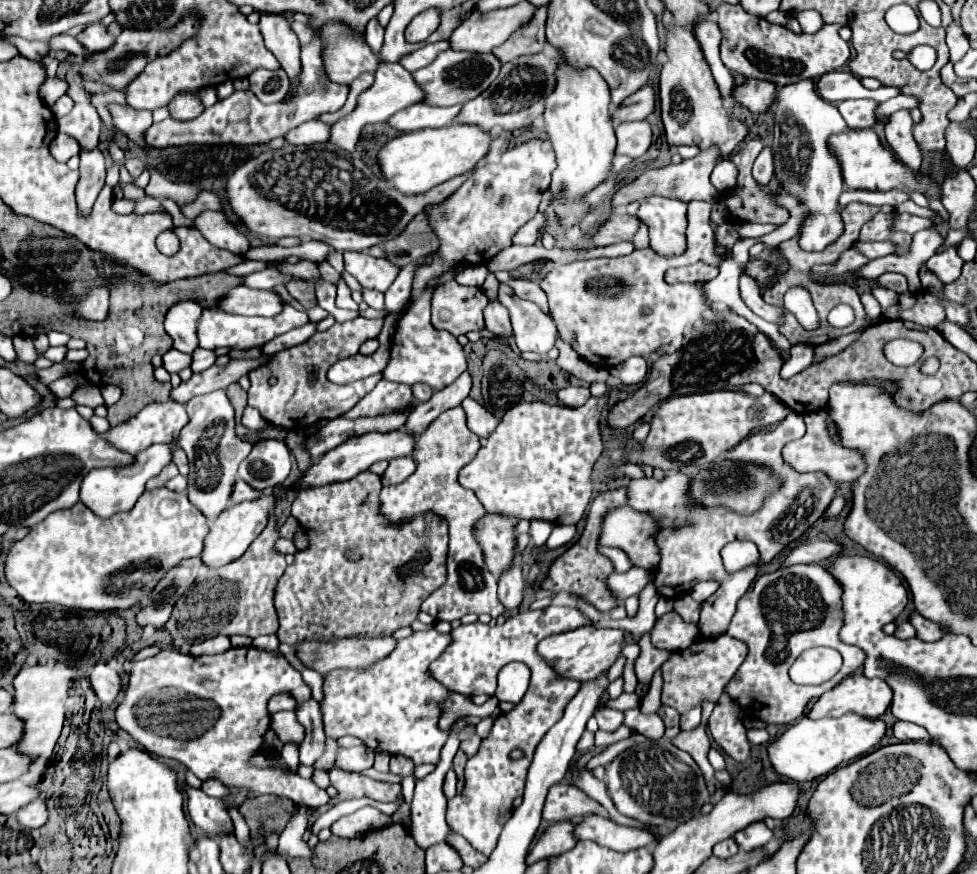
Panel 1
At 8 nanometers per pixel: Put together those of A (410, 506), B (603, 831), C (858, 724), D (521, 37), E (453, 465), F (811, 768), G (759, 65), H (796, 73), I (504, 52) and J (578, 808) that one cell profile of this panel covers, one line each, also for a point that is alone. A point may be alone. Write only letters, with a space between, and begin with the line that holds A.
A E
B
C F
D I
G H
J

